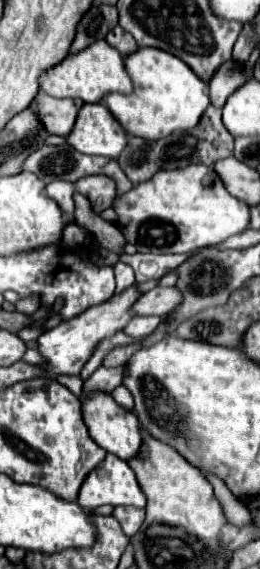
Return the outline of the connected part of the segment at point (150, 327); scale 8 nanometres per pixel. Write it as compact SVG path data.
M136 315L136 317L126 325L124 331L126 331L126 335L140 339L140 337L150 335L150 333L156 329L158 323L160 323L160 317L142 317L142 315Z

